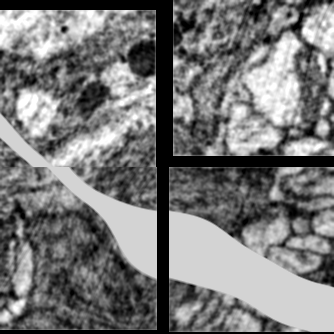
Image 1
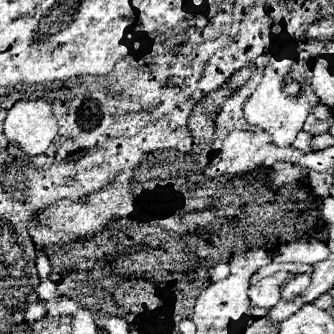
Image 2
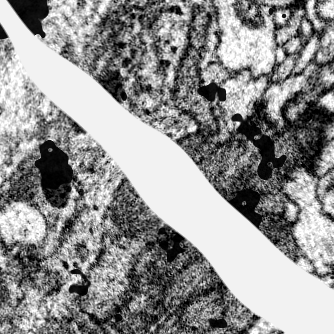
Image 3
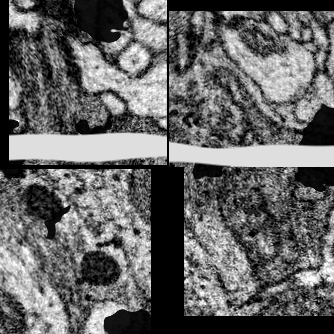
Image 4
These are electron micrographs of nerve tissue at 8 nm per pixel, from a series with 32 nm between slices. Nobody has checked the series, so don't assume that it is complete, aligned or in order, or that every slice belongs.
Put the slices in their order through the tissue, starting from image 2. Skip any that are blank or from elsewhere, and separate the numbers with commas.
2, 3, 4, 1

